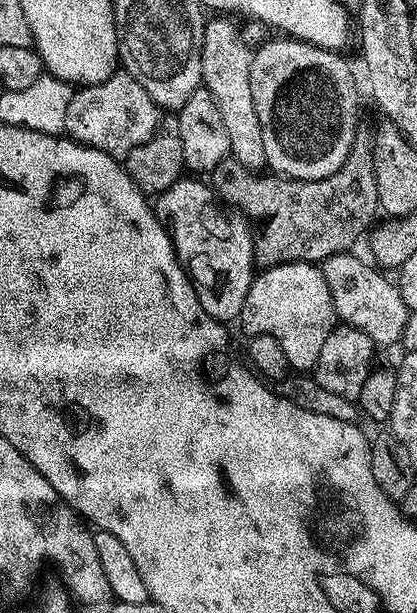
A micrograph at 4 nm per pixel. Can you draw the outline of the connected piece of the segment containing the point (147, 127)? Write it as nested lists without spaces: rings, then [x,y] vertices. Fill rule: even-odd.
[[[124,72],[114,73],[113,77],[108,78],[106,82],[101,82],[98,86],[78,89],[76,93],[80,98],[83,98],[83,116],[81,116],[83,126],[79,128],[79,134],[81,134],[81,130],[85,130],[85,136],[72,134],[71,137],[74,142],[84,142],[86,146],[94,146],[96,150],[102,150],[114,156],[124,156],[140,142],[147,141],[158,129],[157,113],[159,113],[159,107],[157,103],[148,96],[137,98],[137,94],[142,93],[142,88],[129,74]]]

